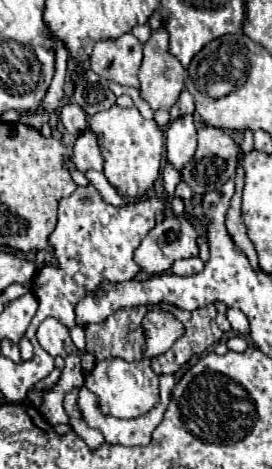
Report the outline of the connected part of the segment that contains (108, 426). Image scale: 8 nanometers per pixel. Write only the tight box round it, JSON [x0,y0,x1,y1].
[79,375,175,447]

